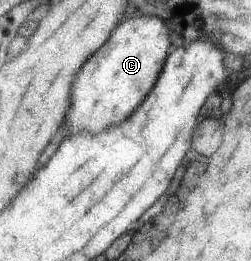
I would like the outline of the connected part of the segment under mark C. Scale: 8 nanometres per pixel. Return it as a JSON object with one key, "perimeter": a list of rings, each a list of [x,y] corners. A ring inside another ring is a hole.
{"perimeter":[[[136,16],[131,20],[125,20],[123,24],[119,23],[111,38],[87,60],[75,78],[73,92],[71,92],[73,94],[71,108],[69,108],[67,118],[63,122],[63,126],[67,128],[66,137],[73,136],[77,132],[91,132],[91,134],[105,132],[115,122],[121,122],[129,114],[133,114],[133,110],[147,98],[151,88],[157,84],[159,74],[162,74],[167,57],[170,55],[169,50],[171,50],[172,45],[173,40],[171,40],[169,26],[161,16]]]}

